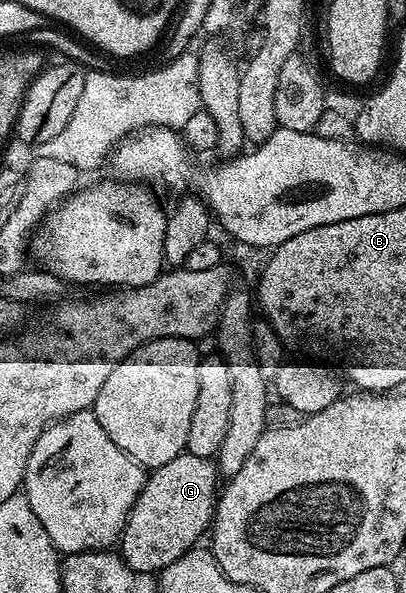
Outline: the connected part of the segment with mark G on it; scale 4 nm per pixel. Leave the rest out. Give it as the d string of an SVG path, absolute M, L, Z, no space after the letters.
M189 453L178 454L169 464L154 467L147 474L147 482L141 488L137 500L127 517L127 523L117 543L123 561L142 574L162 572L173 560L187 553L196 545L199 537L208 533L215 516L217 495L221 490L221 475L216 463L209 458L193 456Z

